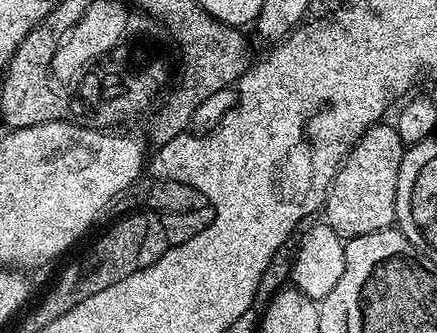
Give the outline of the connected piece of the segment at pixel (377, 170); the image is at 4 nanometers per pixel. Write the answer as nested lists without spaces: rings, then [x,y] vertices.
[[[379,123],[358,140],[350,148],[350,153],[342,166],[338,168],[338,173],[334,176],[334,181],[330,185],[330,191],[326,194],[326,204],[324,206],[325,224],[332,227],[343,239],[368,235],[372,231],[391,228],[396,221],[396,183],[400,175],[400,163],[404,146],[400,135],[395,131],[393,124]]]

